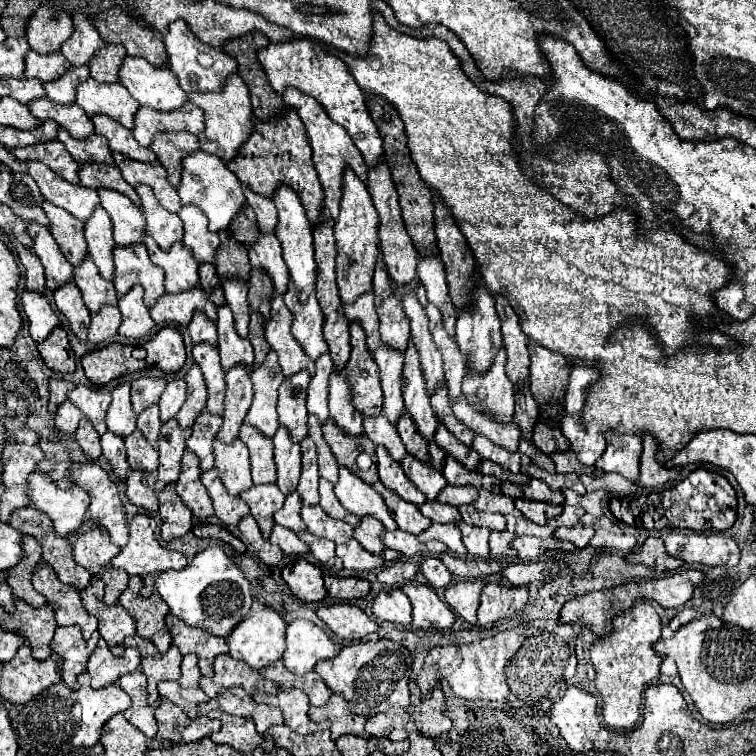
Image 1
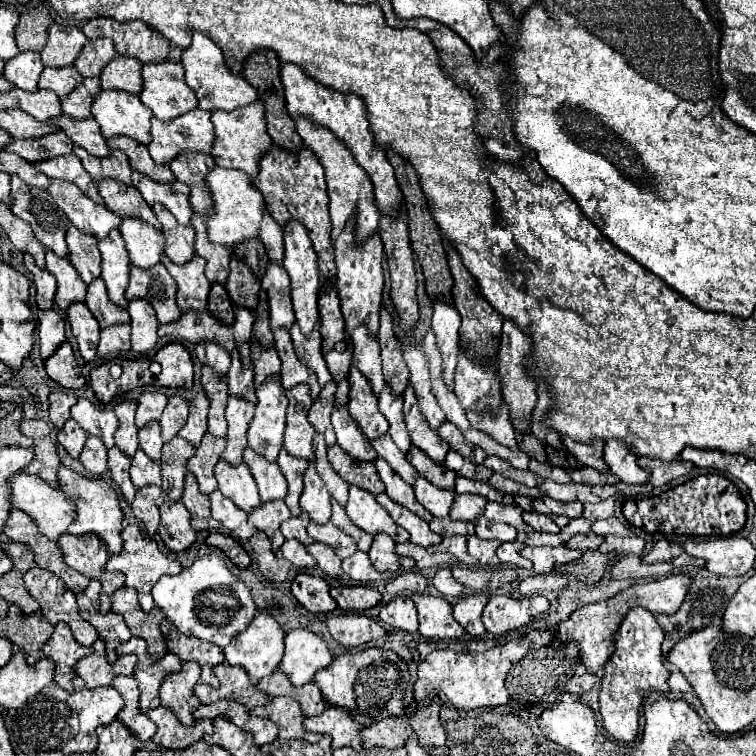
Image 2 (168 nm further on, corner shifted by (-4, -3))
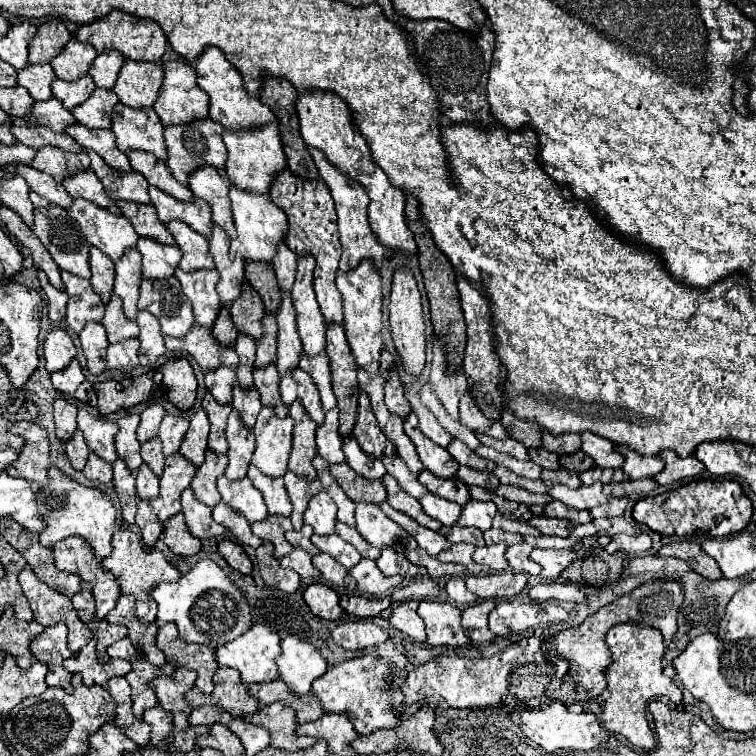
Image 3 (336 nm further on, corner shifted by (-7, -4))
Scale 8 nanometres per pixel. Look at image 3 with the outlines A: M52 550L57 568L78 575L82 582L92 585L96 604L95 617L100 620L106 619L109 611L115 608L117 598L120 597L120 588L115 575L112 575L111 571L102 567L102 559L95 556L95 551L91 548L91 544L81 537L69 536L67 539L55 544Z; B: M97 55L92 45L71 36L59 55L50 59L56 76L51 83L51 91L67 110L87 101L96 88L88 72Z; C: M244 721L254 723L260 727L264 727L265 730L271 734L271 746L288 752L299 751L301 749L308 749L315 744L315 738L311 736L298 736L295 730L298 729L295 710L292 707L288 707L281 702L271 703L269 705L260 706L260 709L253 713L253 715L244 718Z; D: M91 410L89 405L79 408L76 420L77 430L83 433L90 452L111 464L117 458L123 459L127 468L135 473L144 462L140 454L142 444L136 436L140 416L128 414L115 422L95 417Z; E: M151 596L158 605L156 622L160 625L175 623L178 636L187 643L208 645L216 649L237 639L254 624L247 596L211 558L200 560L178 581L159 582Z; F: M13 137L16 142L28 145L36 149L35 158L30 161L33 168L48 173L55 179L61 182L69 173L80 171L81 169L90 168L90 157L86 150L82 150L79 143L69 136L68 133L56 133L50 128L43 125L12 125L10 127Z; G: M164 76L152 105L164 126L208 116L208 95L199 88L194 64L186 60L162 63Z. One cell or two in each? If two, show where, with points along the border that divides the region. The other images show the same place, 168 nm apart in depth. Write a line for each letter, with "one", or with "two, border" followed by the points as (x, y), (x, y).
A: one
B: two, border (87, 74), (83, 74), (75, 80), (56, 78)
C: one
D: two, border (117, 422), (118, 430), (114, 436), (114, 449), (118, 457)
E: one
F: two, border (36, 150), (44, 144), (58, 146), (71, 151), (81, 150)
G: one

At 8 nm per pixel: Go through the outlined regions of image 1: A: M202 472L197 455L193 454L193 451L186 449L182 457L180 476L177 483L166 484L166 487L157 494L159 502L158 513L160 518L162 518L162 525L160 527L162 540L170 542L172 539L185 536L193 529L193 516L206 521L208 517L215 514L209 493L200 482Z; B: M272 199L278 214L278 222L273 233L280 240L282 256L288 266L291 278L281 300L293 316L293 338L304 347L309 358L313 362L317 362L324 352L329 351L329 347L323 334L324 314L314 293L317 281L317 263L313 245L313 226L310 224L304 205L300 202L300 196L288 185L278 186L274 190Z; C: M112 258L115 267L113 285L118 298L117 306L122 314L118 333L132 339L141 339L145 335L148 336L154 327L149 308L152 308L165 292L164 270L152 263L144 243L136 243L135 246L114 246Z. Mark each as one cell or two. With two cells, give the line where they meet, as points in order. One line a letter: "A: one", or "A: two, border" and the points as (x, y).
A: two, border (176, 484), (176, 493), (193, 515)
B: two, border (291, 279), (302, 302), (313, 293)
C: two, border (118, 298), (134, 284), (139, 284), (143, 290), (142, 299), (149, 307)

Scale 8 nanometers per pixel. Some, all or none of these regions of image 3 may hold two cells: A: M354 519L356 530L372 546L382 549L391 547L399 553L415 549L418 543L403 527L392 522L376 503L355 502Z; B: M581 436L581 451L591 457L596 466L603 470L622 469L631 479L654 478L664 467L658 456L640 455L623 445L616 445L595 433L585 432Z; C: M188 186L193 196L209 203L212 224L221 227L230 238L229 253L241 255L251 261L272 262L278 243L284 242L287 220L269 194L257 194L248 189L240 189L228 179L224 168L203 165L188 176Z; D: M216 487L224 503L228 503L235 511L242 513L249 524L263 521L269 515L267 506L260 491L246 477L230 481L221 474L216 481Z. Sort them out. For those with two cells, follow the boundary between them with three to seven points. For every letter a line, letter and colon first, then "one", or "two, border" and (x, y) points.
A: one
B: two, border (614, 444), (613, 447), (622, 456), (623, 461), (620, 468)
C: two, border (232, 184), (227, 194), (231, 205), (231, 217), (235, 234), (230, 238)
D: one

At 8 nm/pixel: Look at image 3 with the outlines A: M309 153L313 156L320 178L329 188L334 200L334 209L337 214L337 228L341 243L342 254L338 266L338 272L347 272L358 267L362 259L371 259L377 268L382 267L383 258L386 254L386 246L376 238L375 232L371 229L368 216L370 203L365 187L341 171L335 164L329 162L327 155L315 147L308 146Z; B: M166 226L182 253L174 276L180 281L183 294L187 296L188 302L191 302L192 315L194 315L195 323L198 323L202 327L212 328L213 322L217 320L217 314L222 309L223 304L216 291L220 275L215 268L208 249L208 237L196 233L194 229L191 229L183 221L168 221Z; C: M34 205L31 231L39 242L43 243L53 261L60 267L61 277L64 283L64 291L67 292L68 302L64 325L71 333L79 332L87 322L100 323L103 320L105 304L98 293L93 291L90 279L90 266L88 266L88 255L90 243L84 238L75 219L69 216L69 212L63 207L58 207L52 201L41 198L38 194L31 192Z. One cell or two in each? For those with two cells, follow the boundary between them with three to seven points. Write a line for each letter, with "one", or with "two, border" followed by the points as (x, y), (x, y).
A: one
B: two, border (178, 268), (188, 271), (198, 268), (214, 268)
C: two, border (60, 270), (72, 272), (87, 280)

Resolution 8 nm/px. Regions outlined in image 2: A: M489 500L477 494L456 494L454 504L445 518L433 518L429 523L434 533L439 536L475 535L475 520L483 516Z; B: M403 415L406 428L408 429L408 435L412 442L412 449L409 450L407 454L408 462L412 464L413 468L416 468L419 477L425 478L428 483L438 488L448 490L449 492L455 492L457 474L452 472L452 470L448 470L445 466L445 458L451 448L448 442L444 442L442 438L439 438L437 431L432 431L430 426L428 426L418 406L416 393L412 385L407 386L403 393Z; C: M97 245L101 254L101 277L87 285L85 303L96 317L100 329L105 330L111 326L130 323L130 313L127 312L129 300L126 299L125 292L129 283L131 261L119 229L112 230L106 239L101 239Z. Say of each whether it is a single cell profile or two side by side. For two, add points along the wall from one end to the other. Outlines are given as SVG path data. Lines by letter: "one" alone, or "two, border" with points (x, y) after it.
A: two, border (448, 517), (468, 521), (473, 524)
B: two, border (412, 445), (415, 445), (437, 463), (444, 465)
C: two, border (101, 276), (107, 296), (117, 305), (126, 308)

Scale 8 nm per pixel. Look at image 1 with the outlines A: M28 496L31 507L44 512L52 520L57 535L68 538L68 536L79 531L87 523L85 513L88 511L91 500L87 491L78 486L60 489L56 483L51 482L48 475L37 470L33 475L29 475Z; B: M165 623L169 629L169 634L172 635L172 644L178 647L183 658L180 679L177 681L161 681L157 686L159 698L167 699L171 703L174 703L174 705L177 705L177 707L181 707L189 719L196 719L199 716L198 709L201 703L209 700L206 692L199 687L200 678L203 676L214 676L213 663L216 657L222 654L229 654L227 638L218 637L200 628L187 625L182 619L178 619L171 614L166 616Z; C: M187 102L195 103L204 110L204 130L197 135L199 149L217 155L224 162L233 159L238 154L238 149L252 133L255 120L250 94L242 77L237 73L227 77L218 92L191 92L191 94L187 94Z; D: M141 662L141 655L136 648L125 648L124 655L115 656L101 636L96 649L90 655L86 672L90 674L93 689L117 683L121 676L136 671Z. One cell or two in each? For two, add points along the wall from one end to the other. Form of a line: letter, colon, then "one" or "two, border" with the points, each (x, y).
A: one
B: two, border (183, 656), (191, 652), (196, 657), (197, 667), (203, 675)
C: one
D: one

